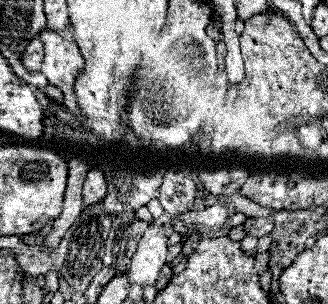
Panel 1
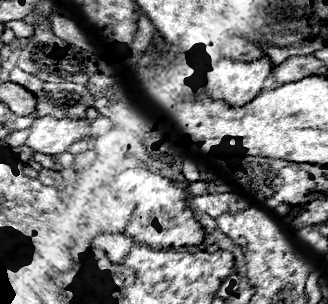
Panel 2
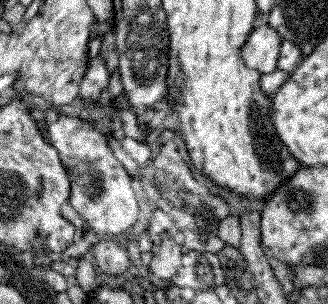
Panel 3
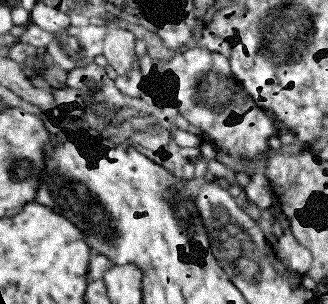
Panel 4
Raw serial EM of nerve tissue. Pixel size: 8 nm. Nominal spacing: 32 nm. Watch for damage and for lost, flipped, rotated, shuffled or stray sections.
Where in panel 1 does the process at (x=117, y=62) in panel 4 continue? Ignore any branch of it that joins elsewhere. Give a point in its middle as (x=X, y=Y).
(x=144, y=267)

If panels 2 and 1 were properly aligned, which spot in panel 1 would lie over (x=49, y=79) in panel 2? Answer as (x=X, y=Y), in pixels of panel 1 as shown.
(x=99, y=262)

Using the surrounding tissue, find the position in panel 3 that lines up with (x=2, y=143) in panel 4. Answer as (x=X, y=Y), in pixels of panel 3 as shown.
(x=304, y=235)

